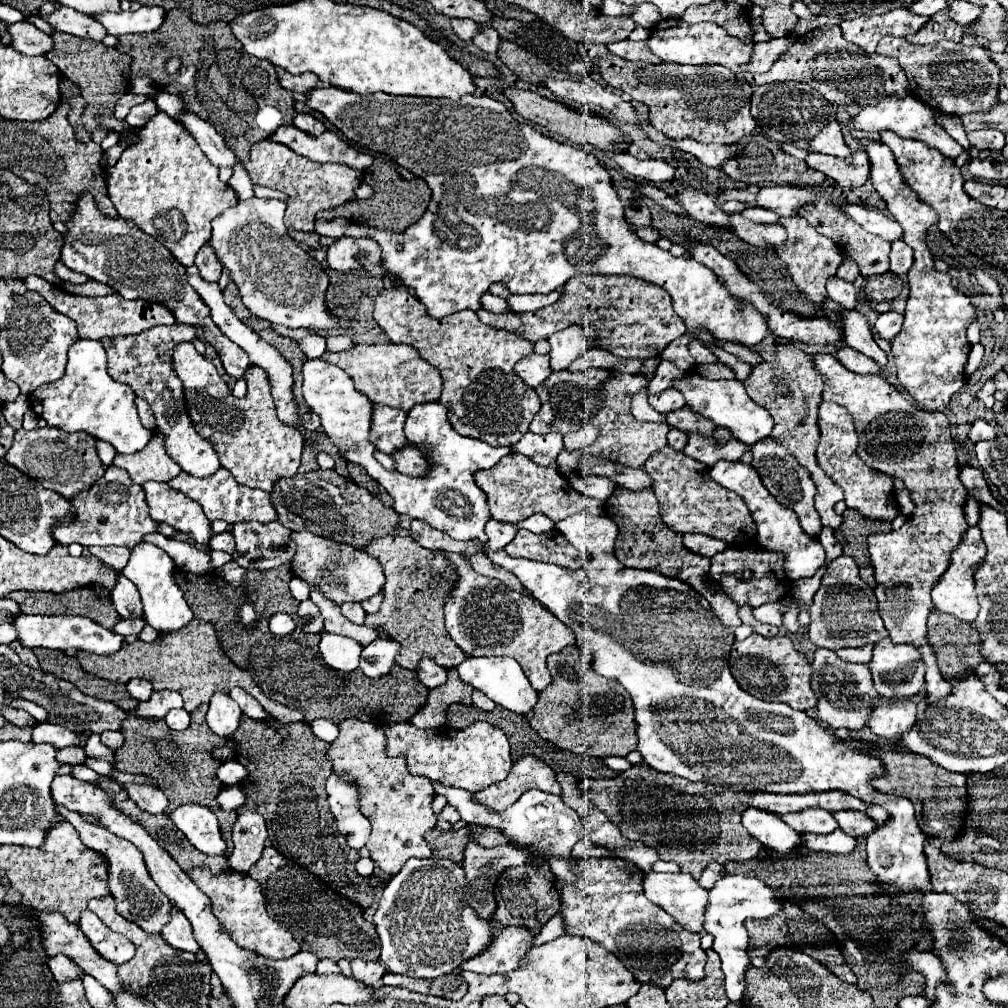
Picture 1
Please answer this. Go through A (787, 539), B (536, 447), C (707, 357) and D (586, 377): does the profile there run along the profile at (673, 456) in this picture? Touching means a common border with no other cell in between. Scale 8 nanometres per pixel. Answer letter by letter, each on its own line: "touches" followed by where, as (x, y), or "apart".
A: touches (741, 499)
B: apart
C: apart
D: touches (653, 453)

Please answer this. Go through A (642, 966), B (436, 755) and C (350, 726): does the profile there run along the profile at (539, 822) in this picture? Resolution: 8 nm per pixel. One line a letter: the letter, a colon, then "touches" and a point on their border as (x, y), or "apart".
A: touches (559, 856)
B: touches (454, 787)
C: touches (432, 787)

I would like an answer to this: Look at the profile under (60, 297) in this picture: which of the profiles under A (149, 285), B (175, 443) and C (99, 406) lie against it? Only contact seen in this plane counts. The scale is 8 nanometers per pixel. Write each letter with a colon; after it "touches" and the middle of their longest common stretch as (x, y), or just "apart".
A: touches (149, 301)
B: touches (137, 333)
C: touches (90, 339)

